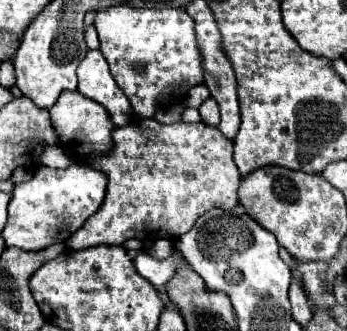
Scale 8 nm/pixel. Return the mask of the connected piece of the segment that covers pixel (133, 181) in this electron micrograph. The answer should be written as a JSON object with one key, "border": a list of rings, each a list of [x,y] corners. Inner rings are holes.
{"border":[[[143,118],[125,128],[113,130],[113,146],[109,152],[95,152],[87,160],[91,168],[101,170],[109,184],[101,208],[67,240],[67,248],[83,250],[99,244],[123,244],[129,238],[155,242],[157,238],[179,238],[189,232],[199,216],[211,208],[233,210],[237,206],[237,186],[241,174],[233,162],[233,142],[219,128],[205,122],[197,124],[159,124],[153,118]]]}

